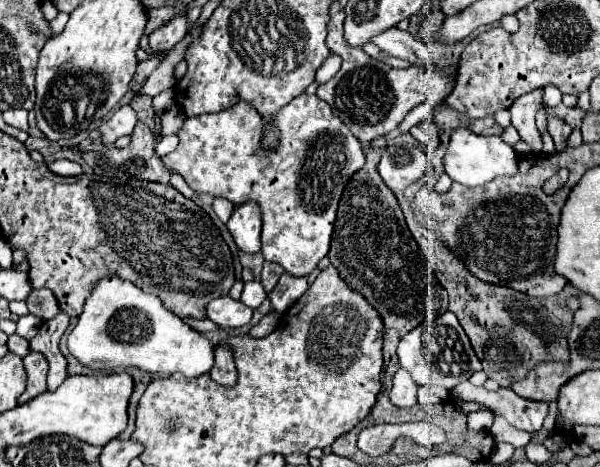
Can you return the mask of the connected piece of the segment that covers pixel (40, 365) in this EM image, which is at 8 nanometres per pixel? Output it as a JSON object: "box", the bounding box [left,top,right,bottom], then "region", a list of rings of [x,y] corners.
{"box":[18,352,48,404],"region":[[[28,352],[24,356],[24,368],[28,374],[28,384],[24,394],[18,398],[18,404],[28,402],[30,398],[34,398],[36,394],[46,390],[46,374],[48,374],[48,360],[38,354],[38,352]]]}

